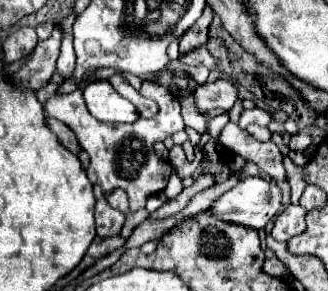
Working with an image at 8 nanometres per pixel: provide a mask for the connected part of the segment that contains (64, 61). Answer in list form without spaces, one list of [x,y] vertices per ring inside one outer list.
[[[62,32],[62,46],[60,46],[60,56],[58,56],[56,72],[62,74],[64,78],[70,78],[72,70],[74,70],[74,44],[72,44],[72,36]]]

